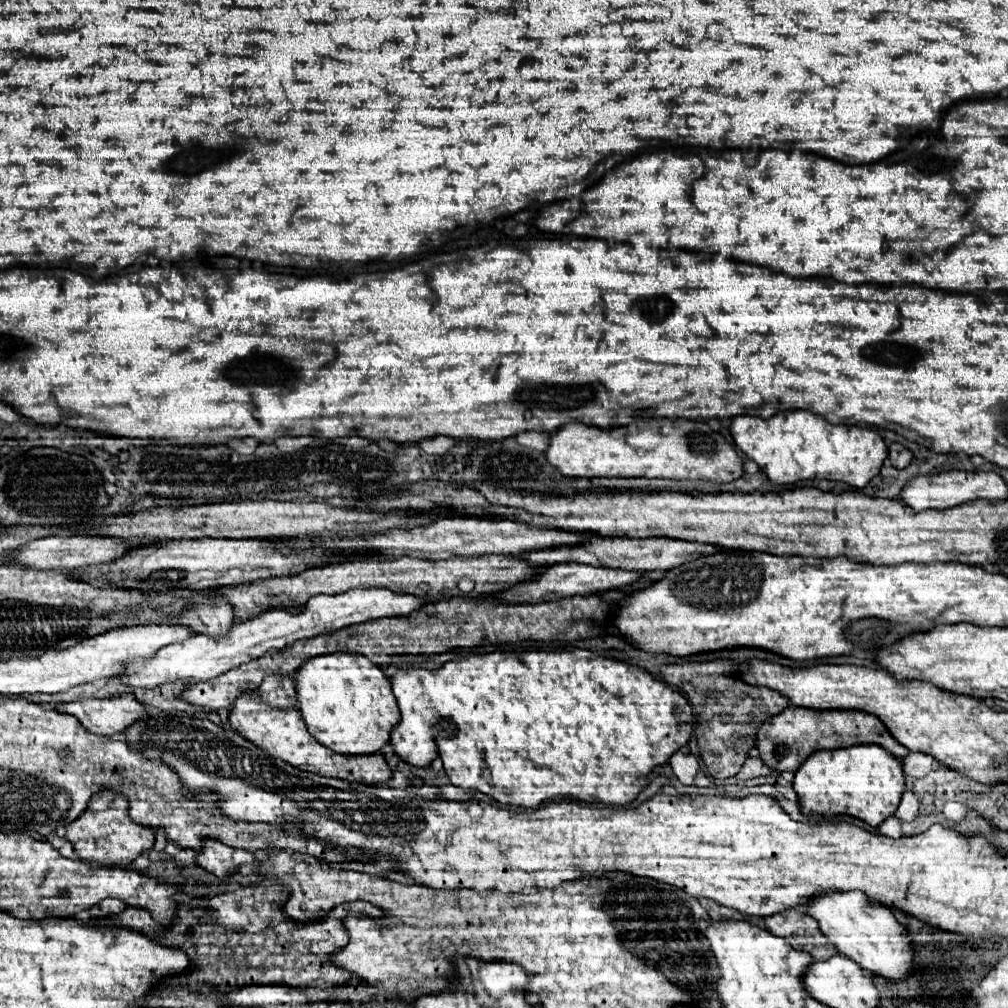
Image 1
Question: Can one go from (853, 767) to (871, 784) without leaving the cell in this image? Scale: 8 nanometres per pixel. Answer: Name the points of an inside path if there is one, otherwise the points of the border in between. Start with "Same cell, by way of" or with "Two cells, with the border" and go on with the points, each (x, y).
Same cell, by way of (868, 788)

